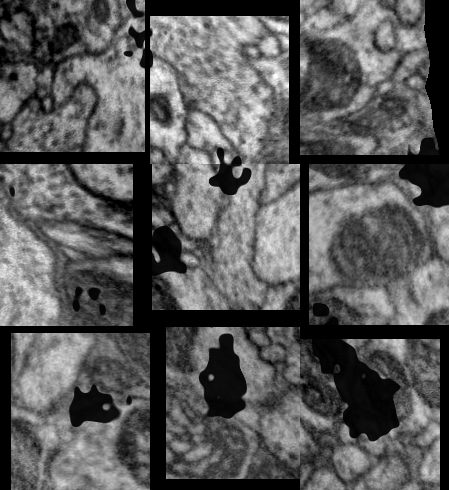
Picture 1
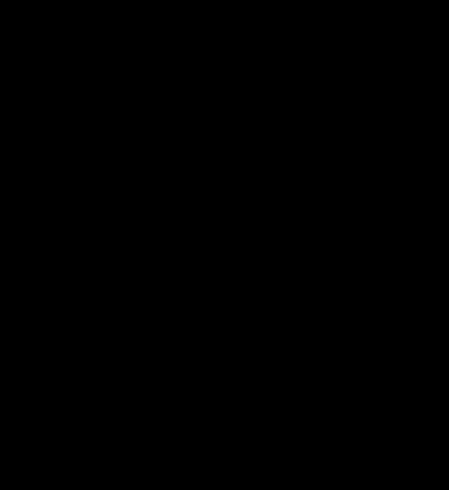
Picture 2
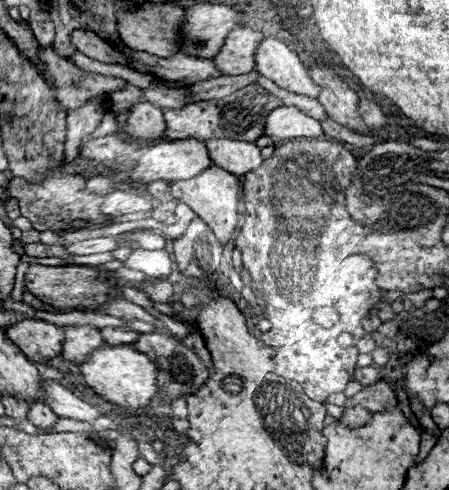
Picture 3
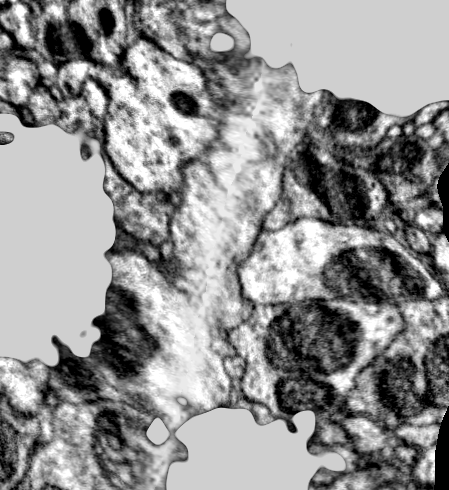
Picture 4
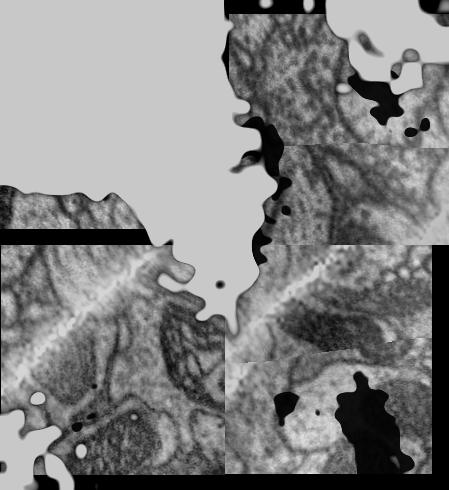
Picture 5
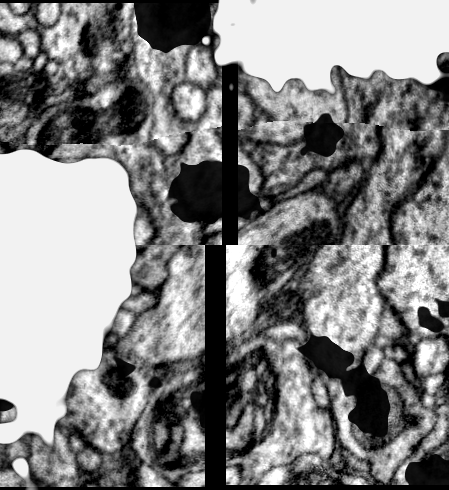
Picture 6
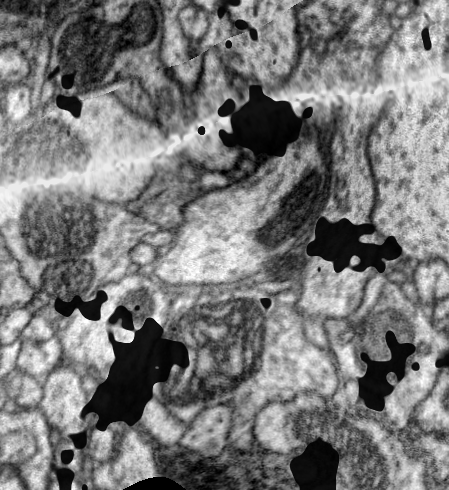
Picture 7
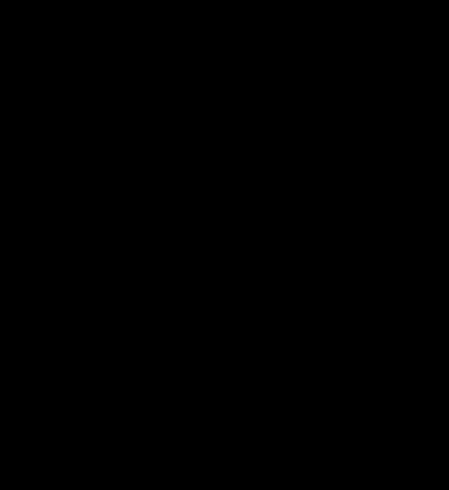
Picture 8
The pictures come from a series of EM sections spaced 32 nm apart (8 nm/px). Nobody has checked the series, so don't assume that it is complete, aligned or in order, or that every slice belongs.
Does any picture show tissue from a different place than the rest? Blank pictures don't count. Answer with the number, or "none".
3

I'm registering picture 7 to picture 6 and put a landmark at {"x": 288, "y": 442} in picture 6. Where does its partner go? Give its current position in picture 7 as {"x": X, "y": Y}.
{"x": 281, "y": 375}

